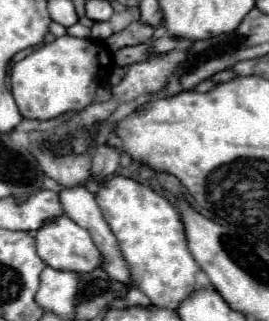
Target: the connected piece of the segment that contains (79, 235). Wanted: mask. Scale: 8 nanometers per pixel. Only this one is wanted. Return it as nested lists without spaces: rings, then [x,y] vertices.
[[[61,215],[53,221],[47,221],[35,235],[37,241],[37,253],[39,257],[51,265],[53,269],[63,269],[63,271],[77,271],[77,273],[89,273],[93,271],[93,267],[97,267],[99,261],[99,251],[95,247],[95,243],[91,241],[91,235],[83,229],[77,227],[77,223],[73,223],[69,217]]]

